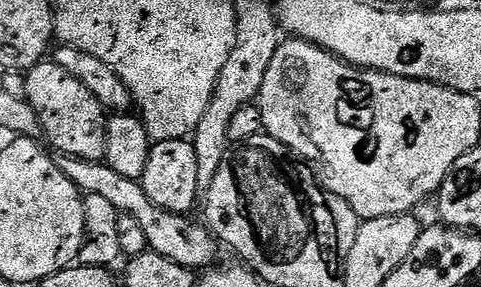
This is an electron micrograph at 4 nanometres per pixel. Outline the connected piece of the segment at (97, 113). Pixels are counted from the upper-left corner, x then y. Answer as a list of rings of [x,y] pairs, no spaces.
[[[52,60],[32,66],[25,74],[25,98],[37,113],[44,137],[49,137],[48,145],[54,151],[92,162],[104,159],[107,111],[79,80],[75,80],[75,76],[71,76],[71,72],[63,72],[63,68]]]

